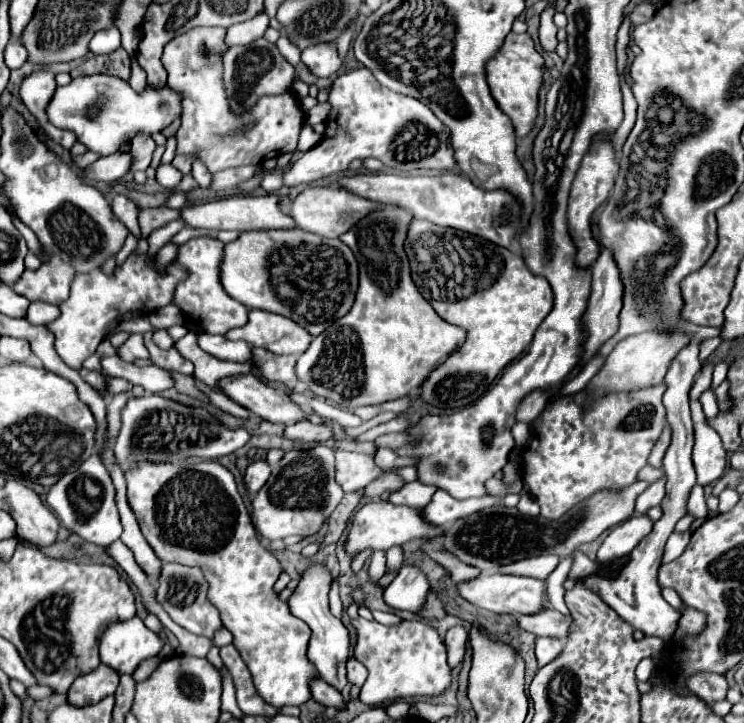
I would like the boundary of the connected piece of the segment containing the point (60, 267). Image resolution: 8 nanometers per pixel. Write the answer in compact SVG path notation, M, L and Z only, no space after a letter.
M42 249L38 257L42 265L36 271L26 269L22 277L12 283L12 289L30 301L44 301L56 305L58 301L64 301L68 297L70 283L76 271L70 263L64 263L48 249Z

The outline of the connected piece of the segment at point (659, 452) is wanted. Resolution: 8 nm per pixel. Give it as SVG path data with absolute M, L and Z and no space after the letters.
M664 427L664 431L662 431L662 435L660 435L660 439L656 441L656 445L654 445L654 449L652 449L652 453L650 453L650 465L662 465L662 457L664 457L664 453L666 453L666 449L668 449L668 445L670 445L670 427Z

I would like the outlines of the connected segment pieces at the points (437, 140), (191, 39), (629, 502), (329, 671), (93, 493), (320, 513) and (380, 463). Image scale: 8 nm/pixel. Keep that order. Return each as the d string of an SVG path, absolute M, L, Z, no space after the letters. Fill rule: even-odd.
M354 69L342 73L334 85L332 91L328 93L328 103L330 103L330 113L326 119L326 129L322 139L306 151L298 161L294 161L292 169L284 175L284 185L294 187L300 183L312 183L336 173L342 173L348 169L348 163L354 159L366 159L374 157L384 163L384 167L394 169L394 171L410 171L410 169L452 169L456 165L454 161L454 151L450 145L450 133L442 121L418 99L406 97L402 93L390 91L374 79L374 75L368 69Z
M198 27L184 35L178 35L164 47L162 65L168 71L168 87L182 97L182 125L176 133L178 149L176 153L190 153L204 161L210 173L240 167L240 165L260 165L266 157L278 157L282 153L294 153L298 135L304 123L304 113L296 107L296 97L284 93L278 97L260 97L258 105L242 115L232 115L228 109L226 93L222 91L222 53L226 29ZM256 121L256 125L242 135L228 135L230 131Z
M636 481L620 491L608 491L602 489L578 505L574 505L564 519L560 521L546 521L542 515L528 517L520 513L516 507L490 507L482 509L470 517L458 519L456 523L446 527L446 537L442 537L442 545L458 555L458 559L482 569L482 571L494 571L506 561L518 561L524 557L536 557L536 555L558 555L568 557L572 555L582 543L590 543L596 537L600 537L606 529L626 521L634 513L636 497L648 489L648 481Z
M310 563L308 569L302 573L298 587L290 595L288 607L290 607L290 613L294 617L306 621L312 629L312 639L308 645L308 657L316 665L320 677L328 685L332 685L334 689L344 689L348 683L346 681L346 661L350 655L350 637L348 637L348 629L342 625L342 621L330 613L330 607L328 607L330 583L332 583L330 571L322 563Z
M94 453L76 471L62 475L62 479L58 479L50 487L46 495L46 503L58 515L62 525L74 531L82 541L106 547L120 539L122 525L120 525L118 507L116 507L116 489L112 485L108 467L104 465L104 459L100 453Z
M316 443L316 447L310 447L306 451L302 449L290 449L284 453L284 457L278 461L276 467L272 467L272 475L266 481L266 485L256 493L252 501L252 521L256 529L266 537L266 539L284 539L288 535L316 535L320 527L328 521L340 499L344 497L342 487L334 479L336 467L334 467L334 449L322 443Z
M380 448L375 456L374 461L377 467L380 467L384 473L398 473L398 469L404 467L414 467L418 462L418 458L398 457L392 450L388 448Z

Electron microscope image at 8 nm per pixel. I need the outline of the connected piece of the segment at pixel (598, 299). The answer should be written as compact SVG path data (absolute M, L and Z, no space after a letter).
M604 249L598 257L598 261L592 265L592 297L588 303L588 311L584 315L584 325L588 331L588 341L584 345L584 357L582 361L588 361L596 355L596 351L600 349L600 345L610 339L616 331L618 331L618 315L622 309L622 279L620 279L620 269L614 261L614 255L610 253L610 249Z

